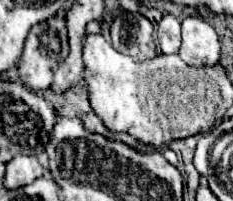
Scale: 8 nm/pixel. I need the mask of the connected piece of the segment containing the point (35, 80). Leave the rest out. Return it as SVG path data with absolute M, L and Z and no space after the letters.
M55 16L29 32L19 58L19 78L31 90L47 90L53 84L53 70L69 54L65 20Z

